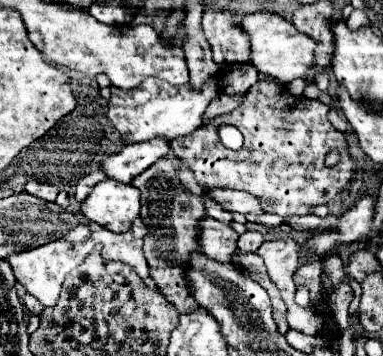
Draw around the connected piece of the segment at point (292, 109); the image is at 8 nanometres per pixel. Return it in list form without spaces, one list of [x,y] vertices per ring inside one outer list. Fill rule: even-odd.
[[[258,80],[244,96],[242,106],[228,114],[220,114],[210,122],[204,122],[198,130],[194,130],[190,136],[178,136],[178,140],[170,142],[170,148],[174,156],[180,158],[182,164],[186,164],[194,176],[196,182],[202,188],[230,188],[230,190],[244,190],[262,200],[262,206],[266,212],[278,214],[284,220],[292,216],[306,216],[312,212],[312,208],[320,204],[328,204],[338,192],[350,186],[352,176],[356,172],[356,160],[350,156],[350,148],[346,144],[346,134],[338,132],[330,120],[328,120],[330,108],[322,104],[320,100],[312,98],[298,98],[288,92],[288,88],[276,80]],[[220,124],[232,124],[244,134],[244,146],[234,152],[220,144],[220,138],[216,134],[216,128]],[[330,150],[340,152],[340,162],[336,166],[326,166],[324,158]]]

